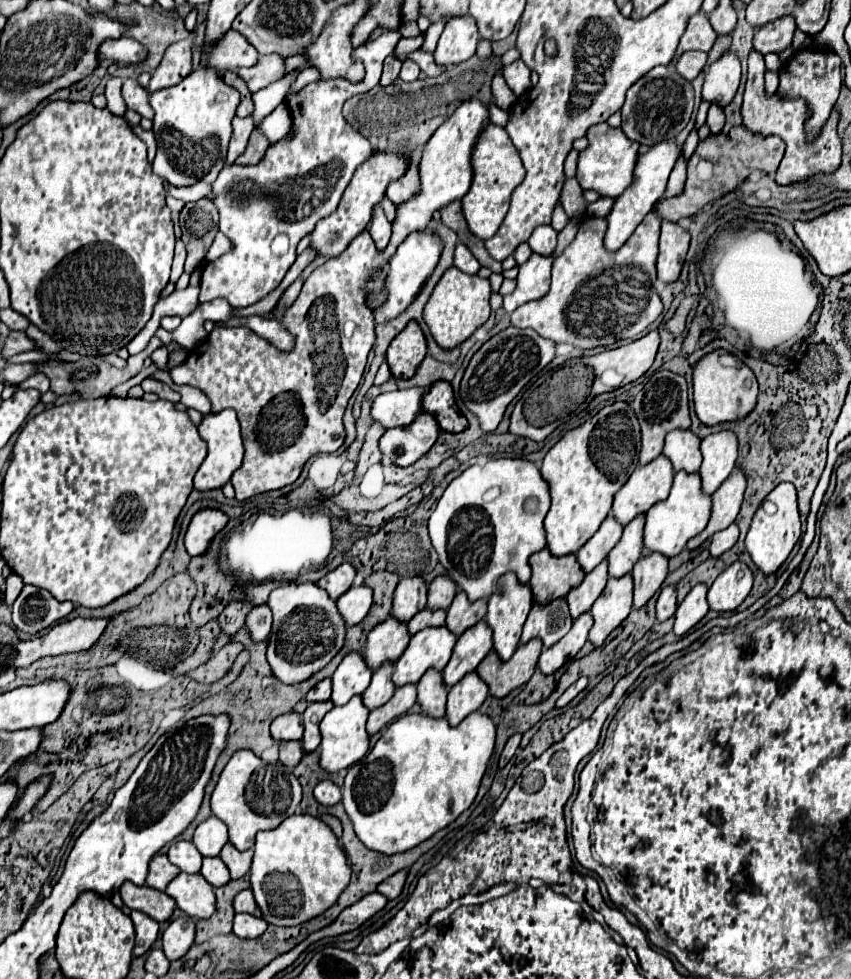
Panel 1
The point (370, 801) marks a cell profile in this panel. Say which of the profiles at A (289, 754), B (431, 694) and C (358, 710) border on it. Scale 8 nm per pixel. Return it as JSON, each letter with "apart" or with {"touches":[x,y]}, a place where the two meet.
{"A":"apart","B":{"touches":[433,715]},"C":{"touches":[359,759]}}

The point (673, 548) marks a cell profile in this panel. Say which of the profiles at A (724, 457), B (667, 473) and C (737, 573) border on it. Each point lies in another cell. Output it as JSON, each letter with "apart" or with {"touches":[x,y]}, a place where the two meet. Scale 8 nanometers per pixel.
{"A":{"touches":[702,484]},"B":{"touches":[666,496]},"C":"apart"}

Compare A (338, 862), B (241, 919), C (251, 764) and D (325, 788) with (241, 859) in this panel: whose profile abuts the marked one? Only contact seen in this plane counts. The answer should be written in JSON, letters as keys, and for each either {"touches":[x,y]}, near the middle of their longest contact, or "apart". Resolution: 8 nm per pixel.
{"A":{"touches":[251,859]},"B":"apart","C":{"touches":[238,848]},"D":"apart"}

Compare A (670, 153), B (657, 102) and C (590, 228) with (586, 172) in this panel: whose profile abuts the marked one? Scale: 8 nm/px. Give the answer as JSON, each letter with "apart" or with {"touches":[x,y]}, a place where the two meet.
{"A":{"touches":[632,178]},"B":{"touches":[629,137]},"C":"apart"}

